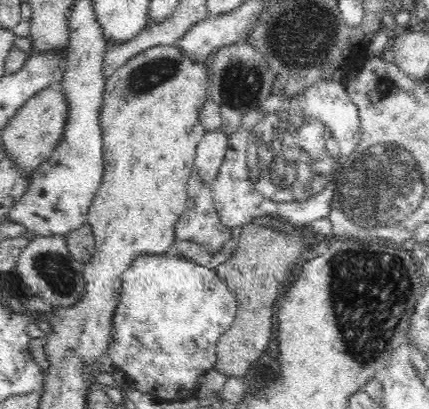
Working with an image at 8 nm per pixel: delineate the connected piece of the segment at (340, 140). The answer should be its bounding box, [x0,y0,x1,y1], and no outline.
[211,80,360,228]

